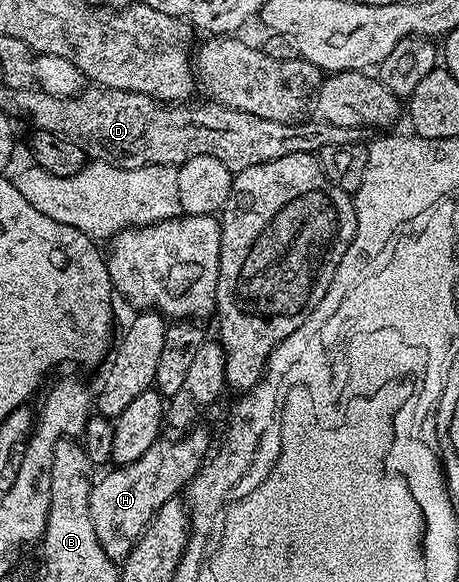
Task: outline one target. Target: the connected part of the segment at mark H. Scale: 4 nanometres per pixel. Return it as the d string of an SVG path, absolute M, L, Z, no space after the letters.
M200 426L189 428L178 440L162 438L154 442L151 450L143 454L143 458L135 458L135 462L114 467L101 481L94 483L89 489L89 510L91 526L95 528L95 538L99 538L99 546L114 562L125 559L133 549L133 544L143 535L153 515L161 509L163 502L174 499L177 492L186 487L196 477L197 472L206 463L210 455L209 432Z

